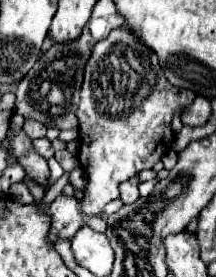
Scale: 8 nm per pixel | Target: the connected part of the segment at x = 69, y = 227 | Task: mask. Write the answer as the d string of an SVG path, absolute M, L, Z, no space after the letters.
M59 194L51 202L51 232L49 232L51 242L55 242L55 236L71 240L71 236L85 224L97 232L107 230L107 222L101 216L83 216L83 212L79 212L79 204L81 200L77 196L63 194Z

